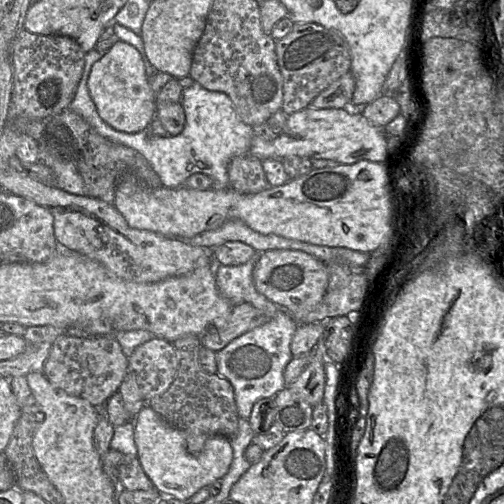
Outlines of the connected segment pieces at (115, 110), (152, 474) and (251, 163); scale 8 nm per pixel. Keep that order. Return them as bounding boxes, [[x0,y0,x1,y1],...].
[[87,41,156,131],[134,404,233,501],[227,154,271,194]]

